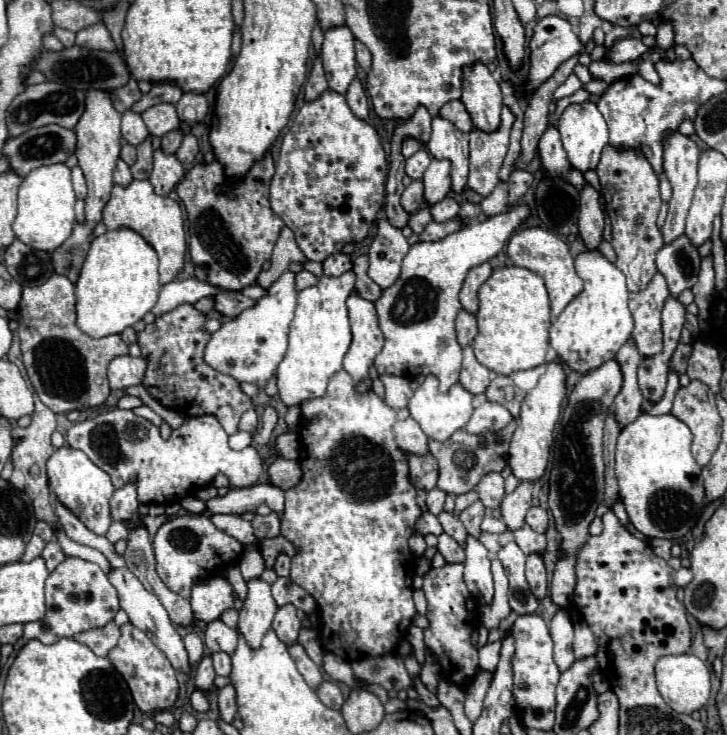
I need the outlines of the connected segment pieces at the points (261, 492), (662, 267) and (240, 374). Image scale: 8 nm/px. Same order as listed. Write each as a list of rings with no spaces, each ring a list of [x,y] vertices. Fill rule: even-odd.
[[[257,484],[249,488],[231,488],[225,496],[215,496],[205,502],[205,510],[199,516],[215,514],[245,514],[255,512],[259,504],[267,504],[281,516],[283,510],[283,490],[269,484]]]
[[[681,236],[657,252],[657,270],[665,276],[671,296],[697,284],[701,258],[689,238]]]
[[[285,270],[281,278],[269,288],[267,296],[259,298],[249,310],[243,310],[237,318],[227,320],[207,342],[205,362],[221,374],[229,374],[239,382],[251,382],[255,386],[265,386],[275,374],[277,364],[283,360],[287,350],[287,330],[293,320],[297,290],[295,274]]]

